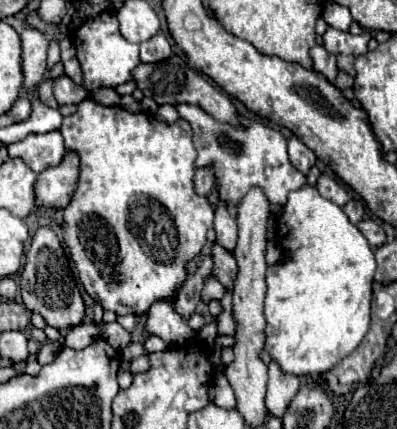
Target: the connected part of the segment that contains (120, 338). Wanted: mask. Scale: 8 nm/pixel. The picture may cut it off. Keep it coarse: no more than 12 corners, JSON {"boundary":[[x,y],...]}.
{"boundary":[[118,322],[106,324],[102,338],[112,348],[126,348],[130,332]]}

